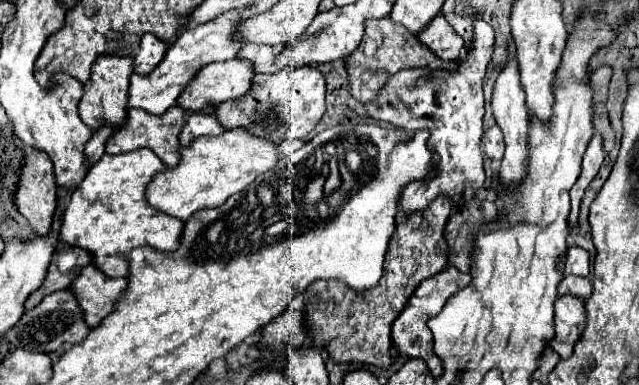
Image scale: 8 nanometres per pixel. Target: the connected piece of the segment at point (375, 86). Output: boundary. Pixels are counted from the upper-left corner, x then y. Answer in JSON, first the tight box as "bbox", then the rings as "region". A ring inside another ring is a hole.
{"bbox":[346,17,460,103],"region":[[[386,17],[382,21],[368,21],[362,43],[350,57],[346,57],[352,95],[364,103],[376,101],[380,91],[386,87],[388,79],[394,77],[402,69],[428,69],[428,71],[432,69],[432,71],[456,73],[458,65],[460,65],[458,61],[442,61],[440,57],[436,57],[416,37],[410,37],[410,33],[406,33],[406,29],[402,29],[402,25],[394,25],[394,21],[390,21],[390,17]]]}

